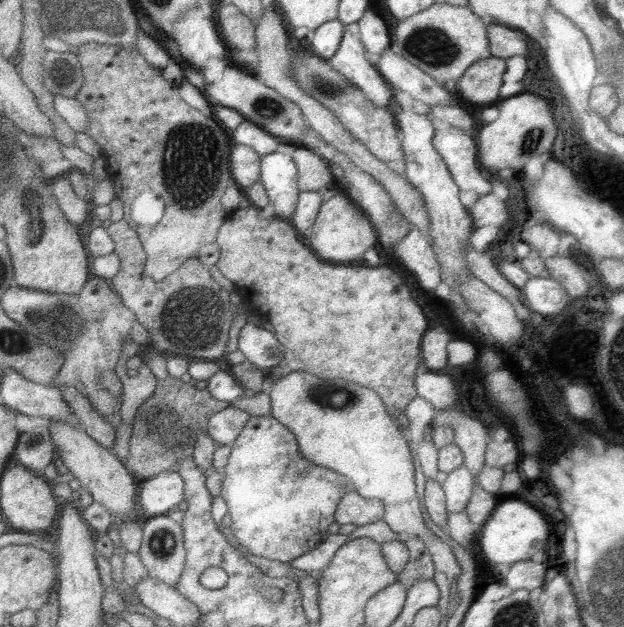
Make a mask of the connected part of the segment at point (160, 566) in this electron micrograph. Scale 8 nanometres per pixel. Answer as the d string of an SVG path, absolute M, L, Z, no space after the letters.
M166 515L150 517L142 525L142 545L136 553L148 577L174 587L176 581L180 581L186 561L184 531L180 523Z

